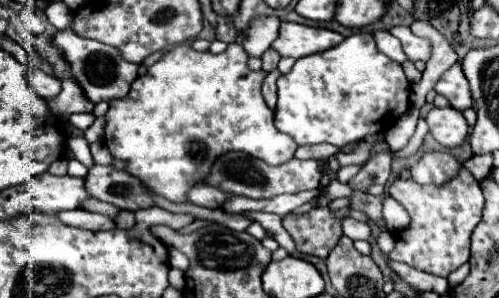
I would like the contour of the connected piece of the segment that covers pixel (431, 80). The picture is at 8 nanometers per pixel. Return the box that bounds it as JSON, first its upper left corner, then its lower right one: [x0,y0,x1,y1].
[411,20,459,108]

